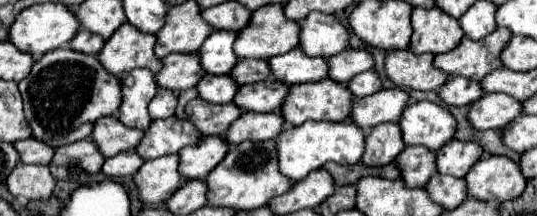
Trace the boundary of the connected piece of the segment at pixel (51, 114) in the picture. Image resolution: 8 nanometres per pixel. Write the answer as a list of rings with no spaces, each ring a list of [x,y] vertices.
[[[74,49],[48,51],[42,59],[38,59],[34,63],[32,73],[26,79],[22,79],[18,83],[18,87],[20,87],[22,99],[24,99],[24,113],[26,113],[30,127],[32,127],[32,135],[38,141],[44,141],[46,145],[50,145],[54,149],[90,137],[94,123],[100,117],[108,117],[108,115],[118,113],[120,103],[122,103],[122,93],[120,93],[122,87],[120,87],[118,77],[112,73],[106,73],[106,69],[100,65],[96,55],[78,53]]]

